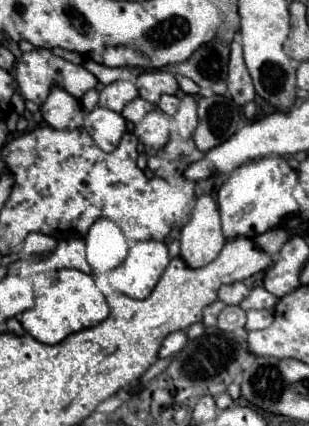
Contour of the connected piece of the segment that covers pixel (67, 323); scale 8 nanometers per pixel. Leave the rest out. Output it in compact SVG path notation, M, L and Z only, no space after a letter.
M57 270L53 284L35 298L35 306L19 316L19 322L35 340L43 344L57 344L69 334L97 326L109 316L109 304L93 278L81 270Z

